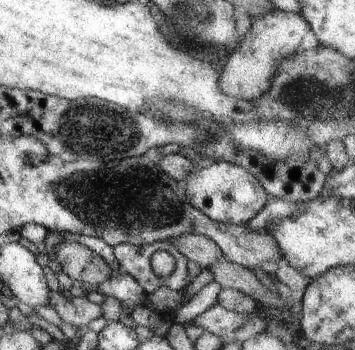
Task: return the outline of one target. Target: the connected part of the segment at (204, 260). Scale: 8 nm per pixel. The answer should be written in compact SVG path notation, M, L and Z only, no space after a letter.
M186 233L172 242L187 260L194 260L202 269L209 269L223 258L220 247L204 235Z

